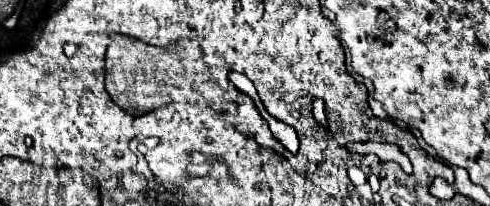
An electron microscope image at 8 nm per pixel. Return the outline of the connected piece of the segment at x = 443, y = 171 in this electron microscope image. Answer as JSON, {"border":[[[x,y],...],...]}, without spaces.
{"border":[[[428,154],[420,160],[420,162],[412,162],[414,164],[414,178],[444,178],[446,182],[454,182],[454,174],[452,174],[452,168],[448,164],[444,164],[442,160],[436,160],[436,158],[430,158]]]}

